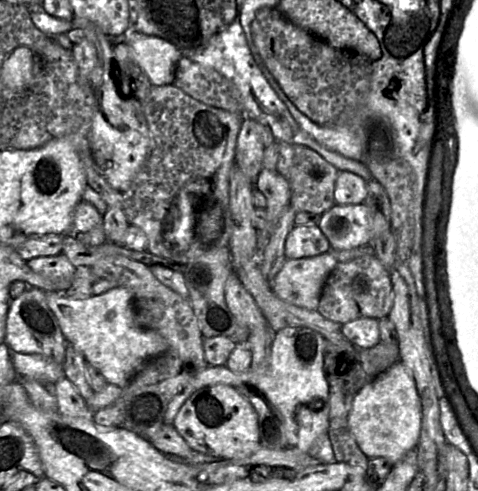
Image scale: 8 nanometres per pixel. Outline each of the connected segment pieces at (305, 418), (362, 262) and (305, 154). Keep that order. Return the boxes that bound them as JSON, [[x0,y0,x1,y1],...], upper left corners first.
[[163,327,329,454],[316,255,393,325],[290,145,338,216]]

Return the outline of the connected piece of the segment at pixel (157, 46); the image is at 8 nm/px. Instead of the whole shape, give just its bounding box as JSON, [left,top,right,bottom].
[125,28,180,86]

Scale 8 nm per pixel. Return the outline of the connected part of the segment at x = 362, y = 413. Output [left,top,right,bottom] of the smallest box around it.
[348,362,422,464]

